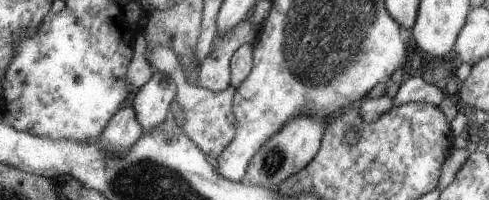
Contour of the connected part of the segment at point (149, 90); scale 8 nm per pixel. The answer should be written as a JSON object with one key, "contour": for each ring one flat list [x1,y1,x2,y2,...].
{"contour":[[154,72,150,80,136,92,132,107,143,133,147,134,170,117,171,105,178,96,177,85,169,75]]}

